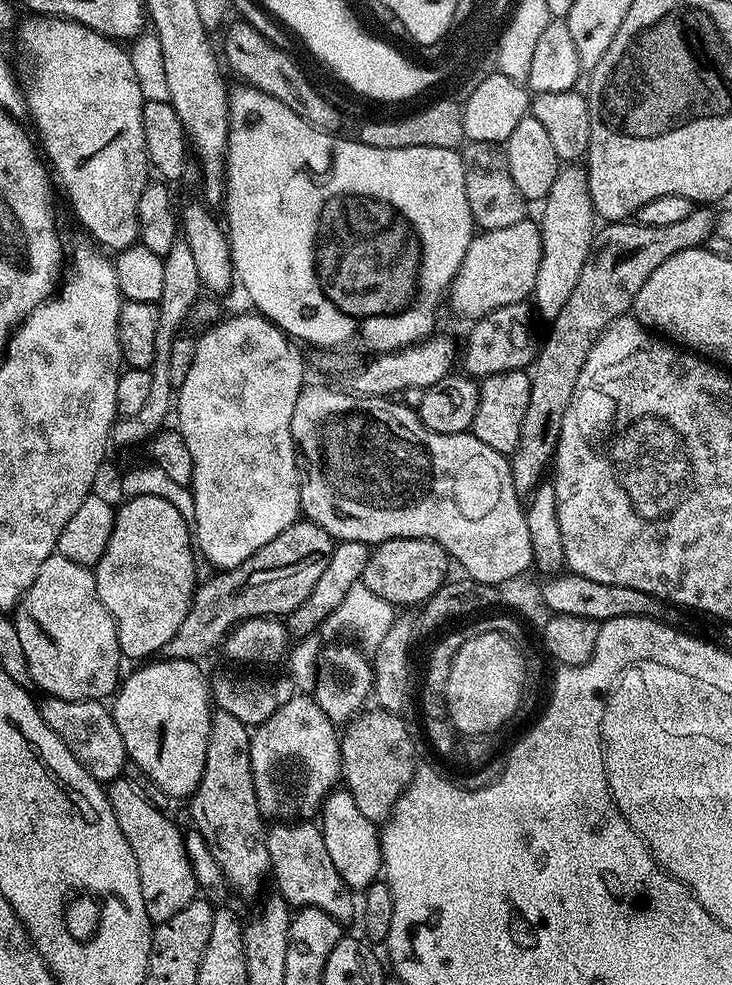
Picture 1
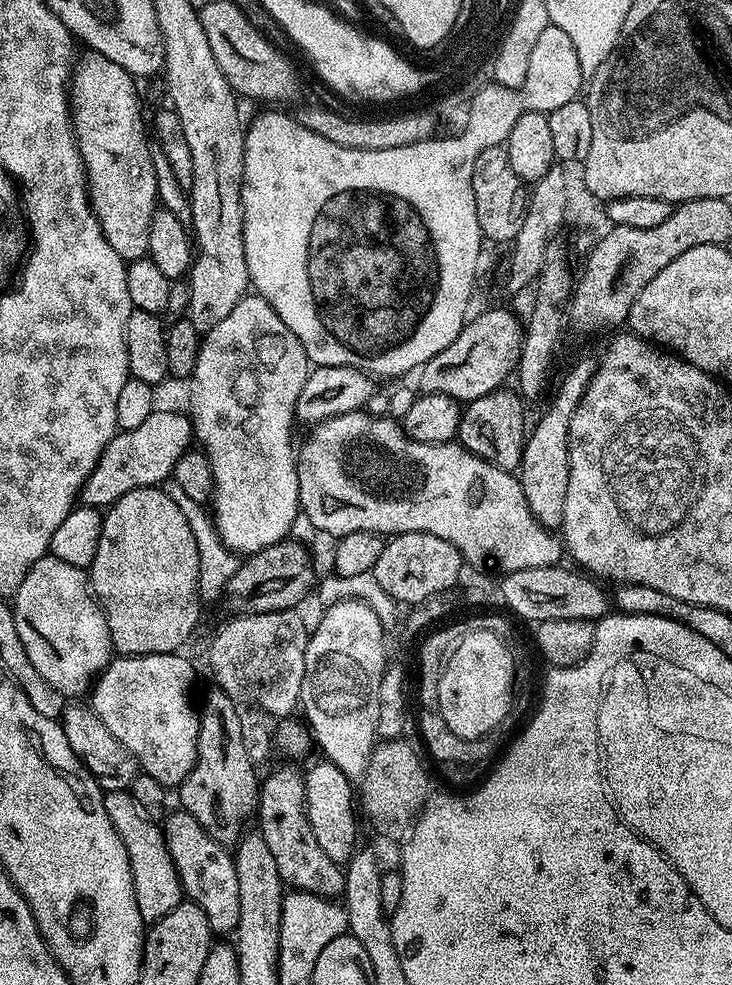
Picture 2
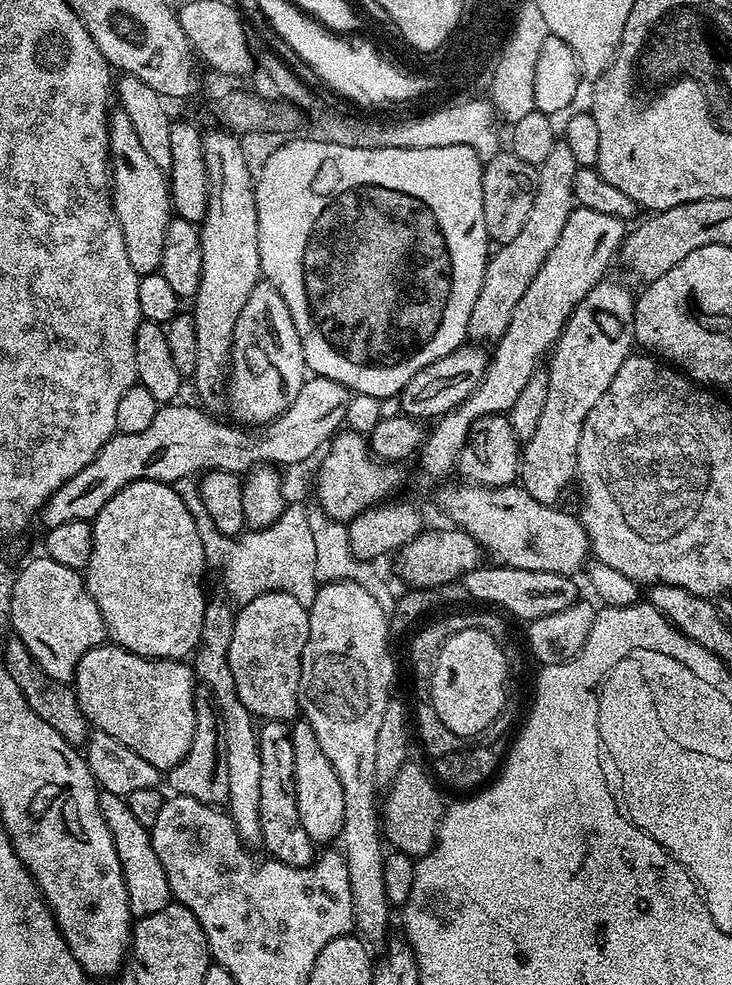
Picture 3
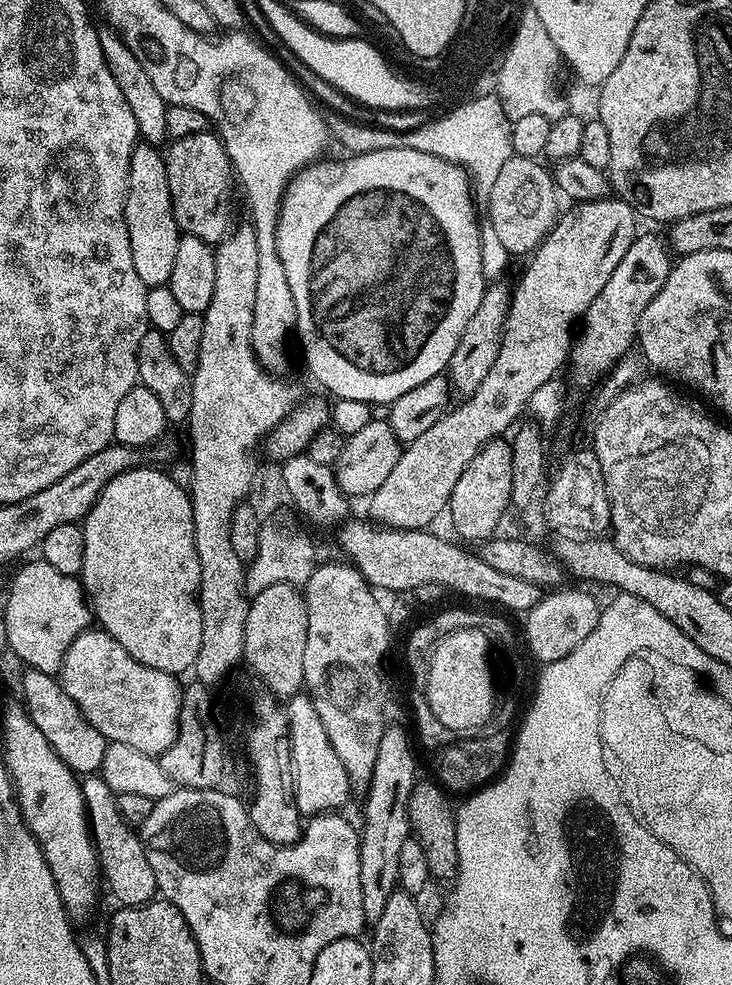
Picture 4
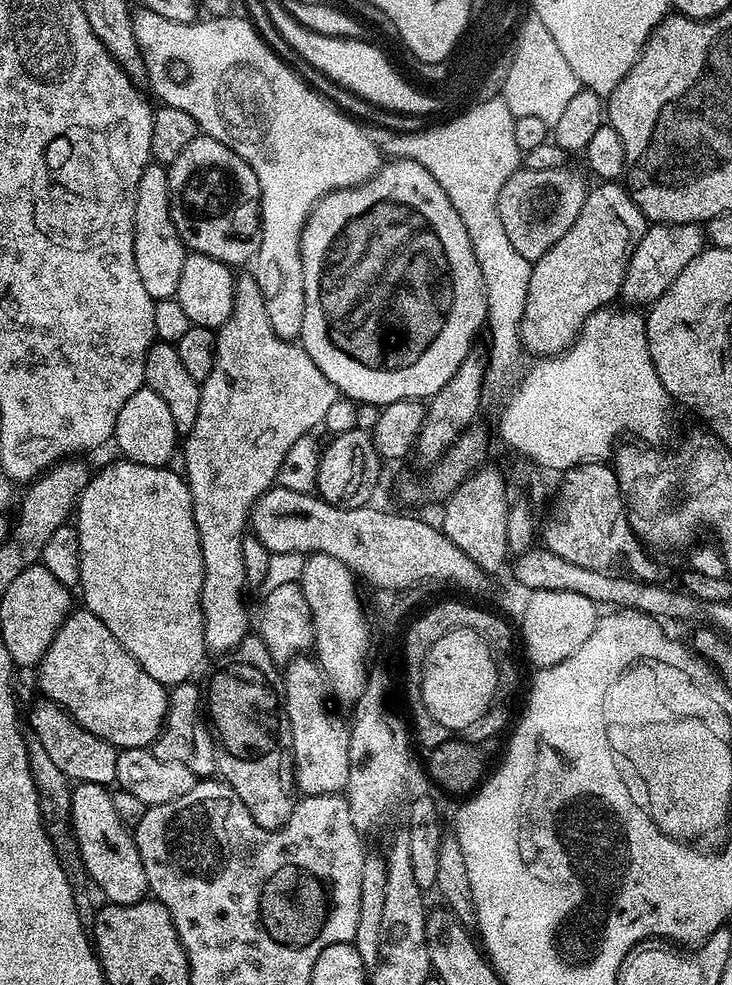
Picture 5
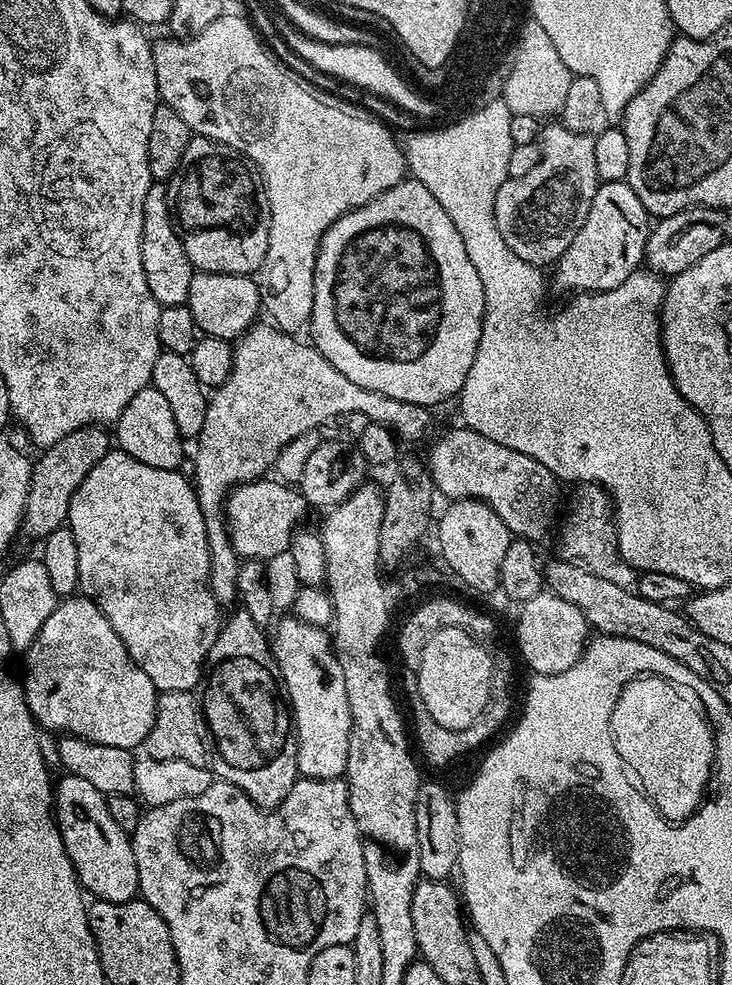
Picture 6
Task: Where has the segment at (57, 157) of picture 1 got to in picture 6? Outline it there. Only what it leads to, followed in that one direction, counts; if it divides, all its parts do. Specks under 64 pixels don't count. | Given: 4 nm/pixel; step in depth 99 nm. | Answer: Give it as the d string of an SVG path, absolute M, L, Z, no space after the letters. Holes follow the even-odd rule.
M154 182L146 194L146 206L142 214L142 270L146 274L146 286L150 286L150 294L154 294L159 304L187 304L194 269L190 258L186 258L186 246L182 246L182 238L178 238L172 224L168 194L165 185L160 182Z

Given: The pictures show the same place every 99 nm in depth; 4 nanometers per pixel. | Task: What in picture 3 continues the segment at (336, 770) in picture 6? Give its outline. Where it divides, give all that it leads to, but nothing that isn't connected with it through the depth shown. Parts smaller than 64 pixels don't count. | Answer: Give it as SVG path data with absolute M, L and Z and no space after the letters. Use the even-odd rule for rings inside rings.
M297 719L291 725L291 730L298 818L302 818L302 827L306 830L306 834L310 834L313 844L328 846L331 845L328 844L331 840L333 843L339 837L344 825L342 782L338 782L338 774L334 774L334 766L330 766L330 758L322 754L322 746L318 746L318 738L314 738L314 730L308 725L307 720Z

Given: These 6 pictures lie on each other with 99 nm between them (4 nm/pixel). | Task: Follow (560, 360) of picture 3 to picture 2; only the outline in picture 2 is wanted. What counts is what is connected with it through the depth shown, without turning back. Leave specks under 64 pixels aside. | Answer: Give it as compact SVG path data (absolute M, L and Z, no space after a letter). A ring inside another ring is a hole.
M576 360L560 376L556 384L556 393L552 401L544 408L544 413L536 420L536 429L527 433L524 441L524 453L520 459L518 479L522 486L522 494L526 494L526 506L530 506L530 514L538 518L544 528L556 530L563 525L566 510L566 486L570 482L570 458L568 457L568 435L570 434L570 418L574 418L574 410L579 406L582 394L588 389L597 361Z

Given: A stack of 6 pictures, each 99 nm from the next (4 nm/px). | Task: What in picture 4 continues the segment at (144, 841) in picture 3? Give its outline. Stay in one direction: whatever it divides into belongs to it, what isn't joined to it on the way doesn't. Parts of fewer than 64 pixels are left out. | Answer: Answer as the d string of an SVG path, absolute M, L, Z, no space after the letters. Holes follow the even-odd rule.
M88 774L80 780L80 789L84 795L84 805L88 811L88 827L92 829L92 841L96 844L96 857L100 859L100 870L103 883L112 891L112 896L120 906L138 908L149 904L157 895L154 870L146 858L144 842L137 829L127 824L118 810L116 793L106 786L98 774Z

